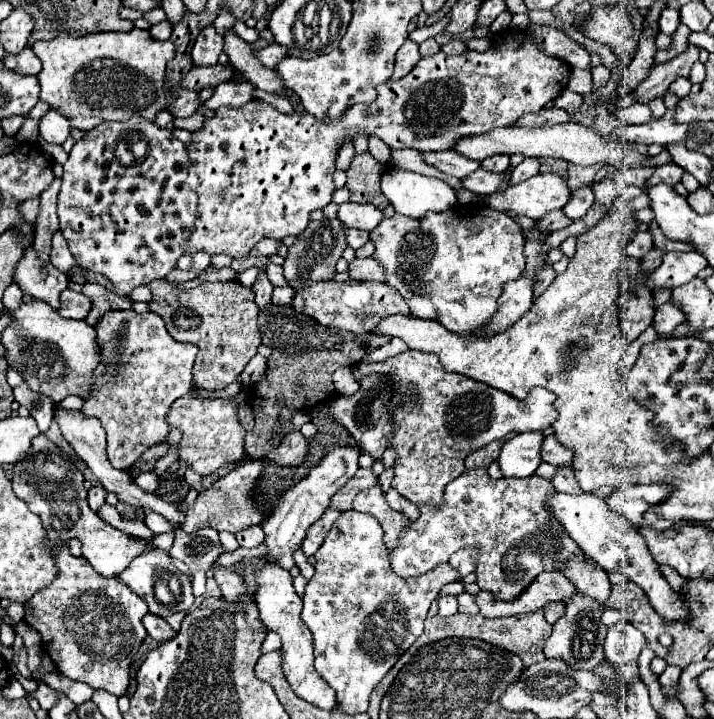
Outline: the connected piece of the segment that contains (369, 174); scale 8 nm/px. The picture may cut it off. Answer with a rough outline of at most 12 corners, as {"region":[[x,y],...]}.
{"region":[[355,154],[345,188],[351,202],[383,210],[389,200],[379,188],[383,164]]}

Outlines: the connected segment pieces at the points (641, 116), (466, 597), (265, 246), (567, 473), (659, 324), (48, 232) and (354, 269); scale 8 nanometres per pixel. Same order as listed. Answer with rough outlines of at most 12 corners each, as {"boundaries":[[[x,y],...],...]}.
{"boundaries":[[[631,104],[615,110],[615,116],[629,124],[653,120],[649,106]],[[465,592],[457,596],[459,612],[479,612],[475,596]],[[263,238],[251,248],[251,256],[271,256],[279,242]],[[557,466],[551,478],[555,490],[581,492],[571,466]],[[669,300],[655,310],[655,328],[669,338],[685,322],[683,308]],[[55,178],[41,192],[35,250],[47,262],[51,236],[59,230]],[[355,258],[349,264],[353,280],[387,280],[375,258]]]}

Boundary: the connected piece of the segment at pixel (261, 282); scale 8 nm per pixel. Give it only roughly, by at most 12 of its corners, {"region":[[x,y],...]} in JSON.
{"region":[[265,268],[257,282],[251,286],[255,292],[255,302],[263,306],[271,304],[273,284],[267,280]]}

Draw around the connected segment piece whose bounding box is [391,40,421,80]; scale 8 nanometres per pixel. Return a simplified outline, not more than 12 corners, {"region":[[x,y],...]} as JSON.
{"region":[[407,40],[395,58],[391,80],[399,80],[419,62],[419,44]]}

